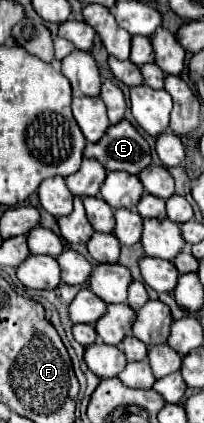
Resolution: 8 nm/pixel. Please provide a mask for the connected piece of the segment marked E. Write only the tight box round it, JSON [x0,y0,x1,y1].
[83,120,151,174]

